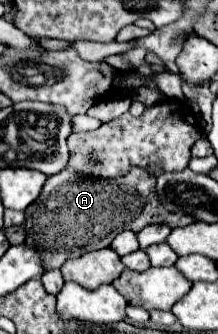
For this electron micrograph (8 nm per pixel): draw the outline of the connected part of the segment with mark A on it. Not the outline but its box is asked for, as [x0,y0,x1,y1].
[23,168,195,272]

